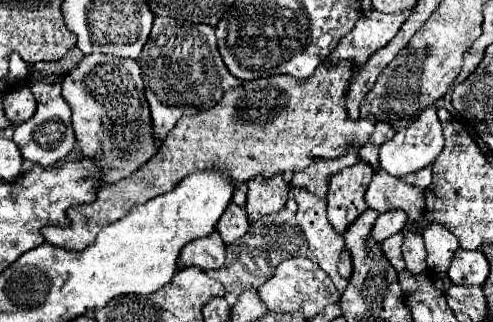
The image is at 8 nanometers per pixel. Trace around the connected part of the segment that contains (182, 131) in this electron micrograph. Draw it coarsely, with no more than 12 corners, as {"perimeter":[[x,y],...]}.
{"perimeter":[[322,62],[228,90],[182,116],[158,154],[46,244],[82,252],[102,226],[222,168],[244,182],[370,140],[346,116],[354,66]]}

